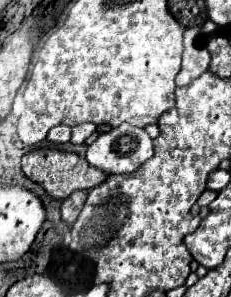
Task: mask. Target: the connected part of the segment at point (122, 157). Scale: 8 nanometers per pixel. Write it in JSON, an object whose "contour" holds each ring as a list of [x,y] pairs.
{"contour":[[[121,124],[101,134],[87,150],[87,162],[105,174],[129,174],[153,156],[153,142],[143,128]]]}

